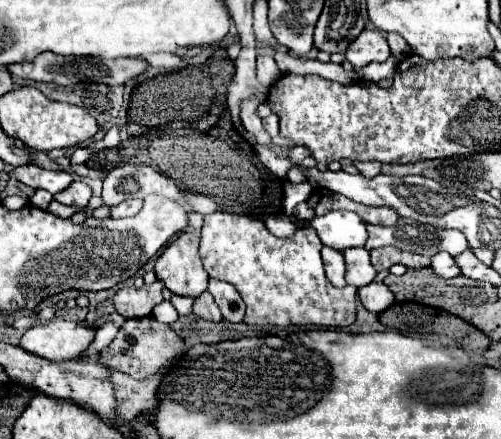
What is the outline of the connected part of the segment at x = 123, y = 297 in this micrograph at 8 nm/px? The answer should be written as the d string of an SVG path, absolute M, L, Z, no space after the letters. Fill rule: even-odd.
M156 280L154 284L144 284L142 288L122 288L114 296L114 308L124 318L142 318L152 312L156 304L160 304L164 290L164 282Z

